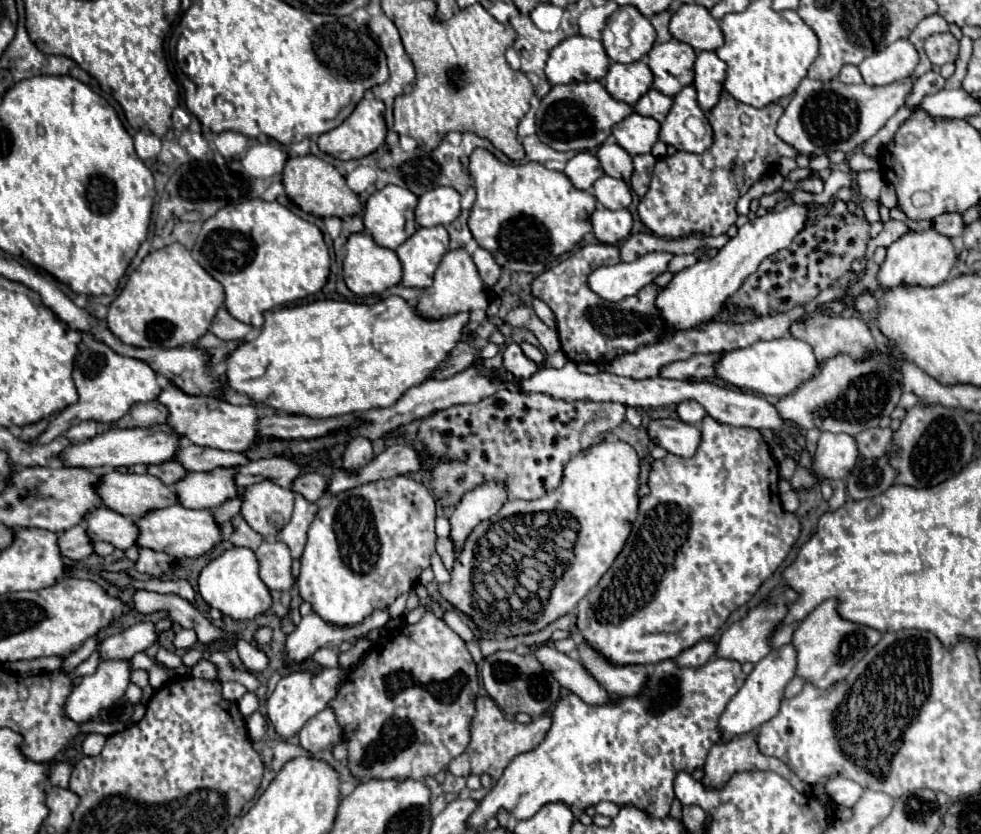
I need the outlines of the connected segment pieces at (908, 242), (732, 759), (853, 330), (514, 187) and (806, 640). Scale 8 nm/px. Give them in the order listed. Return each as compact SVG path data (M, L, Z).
M932 227L928 231L922 231L922 233L910 231L906 235L902 235L900 239L896 239L888 247L888 255L878 271L878 281L880 281L880 287L884 291L894 289L898 285L936 287L948 279L954 261L956 261L956 253L954 253L954 247L952 247L948 237L936 233Z
M748 733L748 735L738 735L736 739L732 739L732 743L716 743L710 753L708 753L708 759L704 763L704 777L702 777L702 785L704 789L722 789L732 775L736 773L746 773L746 771L774 771L778 773L780 777L784 777L796 791L800 793L810 793L810 787L798 779L798 775L794 771L788 769L788 765L780 763L780 759L772 759L772 757L766 757L766 755L760 755L758 747L756 747L756 737L754 733Z
M814 311L810 317L794 321L790 331L794 337L810 343L820 361L830 359L836 351L852 351L852 355L860 355L864 347L876 347L874 333L856 317L824 317Z
M476 149L470 159L472 163L468 171L474 177L476 201L468 219L468 227L480 247L488 249L490 253L496 251L494 257L502 265L502 269L526 271L538 275L546 271L550 263L556 261L562 253L568 253L576 243L580 243L586 233L592 231L590 215L596 209L596 197L588 191L576 189L564 173L550 171L542 163L532 163L532 161L520 165L502 163L486 149Z
M828 599L820 603L794 631L792 645L798 655L796 675L804 679L804 683L812 683L818 689L826 689L838 681L844 681L852 667L880 641L882 633L852 621L840 619L836 613L836 599Z

